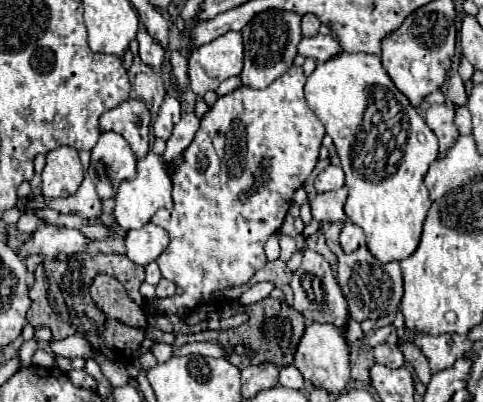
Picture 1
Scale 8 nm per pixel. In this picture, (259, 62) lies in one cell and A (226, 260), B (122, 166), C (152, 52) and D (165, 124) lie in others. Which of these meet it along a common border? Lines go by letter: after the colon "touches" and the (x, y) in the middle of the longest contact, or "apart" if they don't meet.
A: touches (269, 84)
B: apart
C: apart
D: apart

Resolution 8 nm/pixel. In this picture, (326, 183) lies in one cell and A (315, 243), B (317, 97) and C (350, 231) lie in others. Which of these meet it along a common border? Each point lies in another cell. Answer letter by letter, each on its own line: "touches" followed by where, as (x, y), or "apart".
A: apart
B: touches (343, 174)
C: apart

